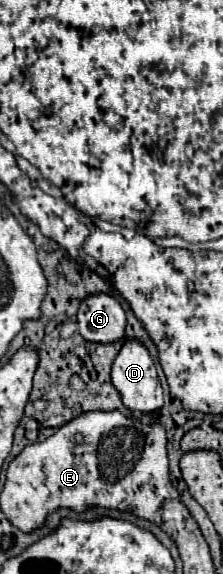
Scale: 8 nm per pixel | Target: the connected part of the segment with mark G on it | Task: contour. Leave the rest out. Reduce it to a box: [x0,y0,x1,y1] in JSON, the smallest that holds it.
[77,292,127,342]

